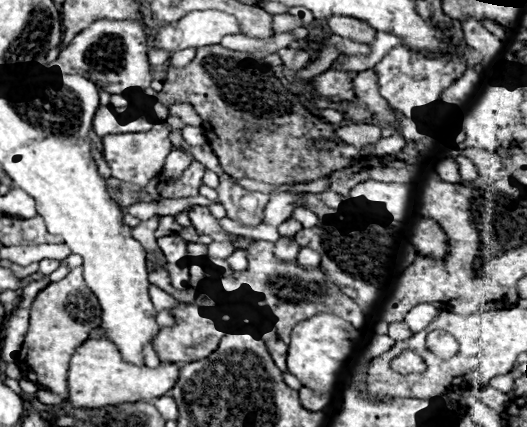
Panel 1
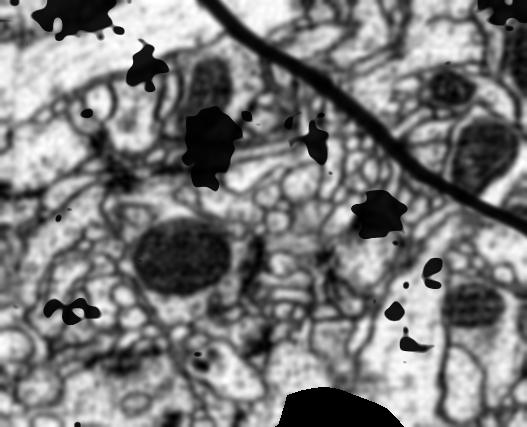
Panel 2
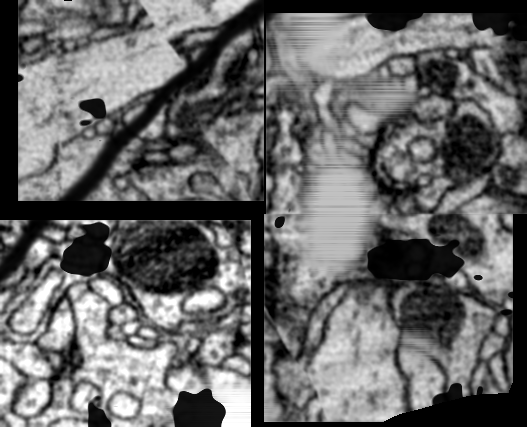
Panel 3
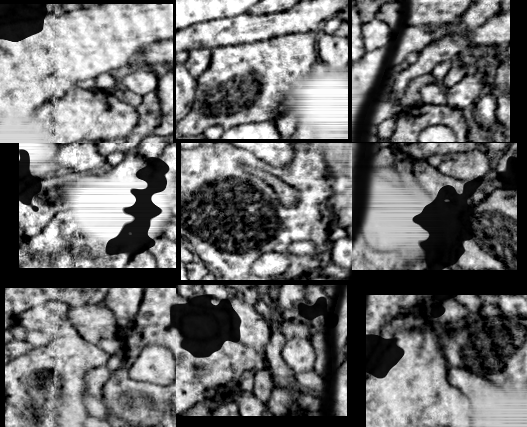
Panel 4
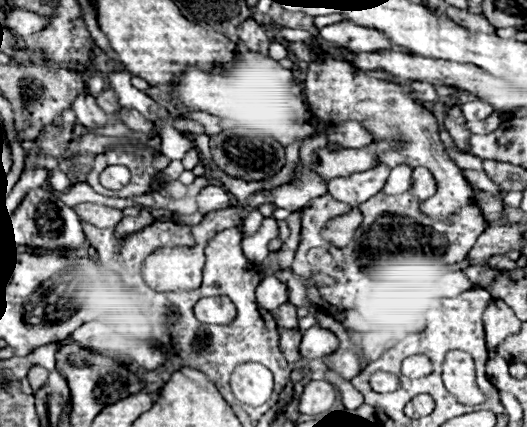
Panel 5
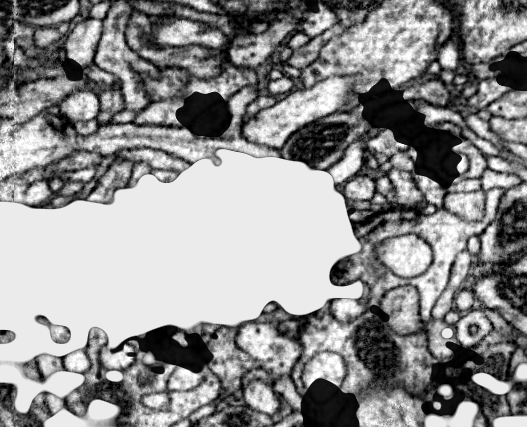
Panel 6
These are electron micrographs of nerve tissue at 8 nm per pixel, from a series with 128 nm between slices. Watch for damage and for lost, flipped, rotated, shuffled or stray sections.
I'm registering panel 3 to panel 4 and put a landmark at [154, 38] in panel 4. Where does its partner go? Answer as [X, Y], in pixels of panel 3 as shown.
[149, 78]

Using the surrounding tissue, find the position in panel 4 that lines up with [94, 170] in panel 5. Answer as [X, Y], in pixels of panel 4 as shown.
[468, 136]

